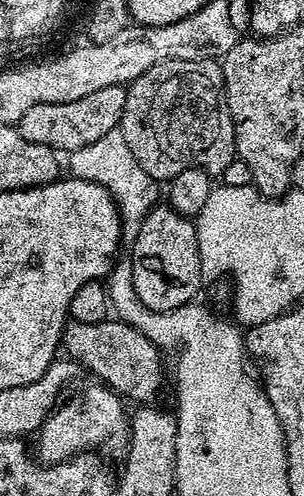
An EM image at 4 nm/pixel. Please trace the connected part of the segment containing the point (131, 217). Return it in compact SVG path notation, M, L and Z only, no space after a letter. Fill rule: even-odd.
M118 129L99 137L99 141L91 141L91 145L83 145L83 149L68 152L68 174L74 179L91 181L103 185L111 193L117 211L121 215L123 235L126 240L132 241L137 235L137 226L145 219L145 215L158 206L158 180L152 179L135 161L135 153L127 149L127 141L123 141L123 133Z

